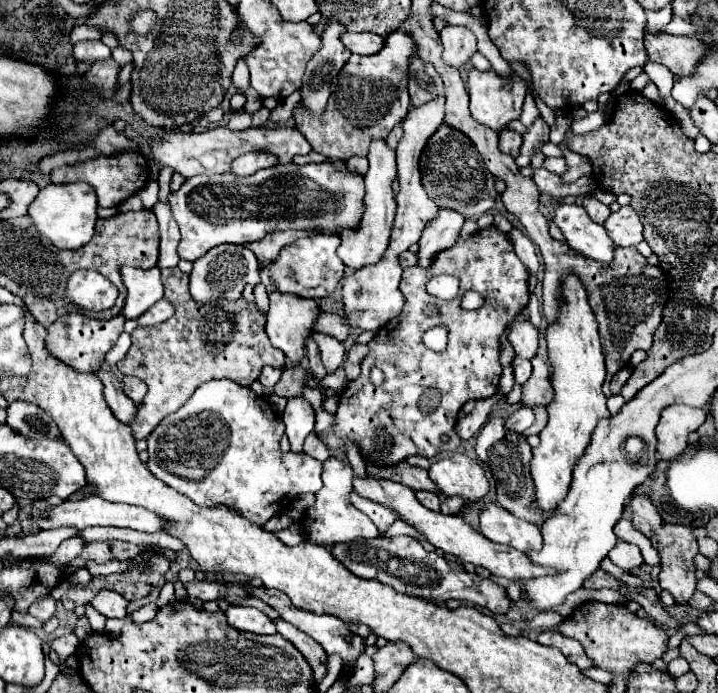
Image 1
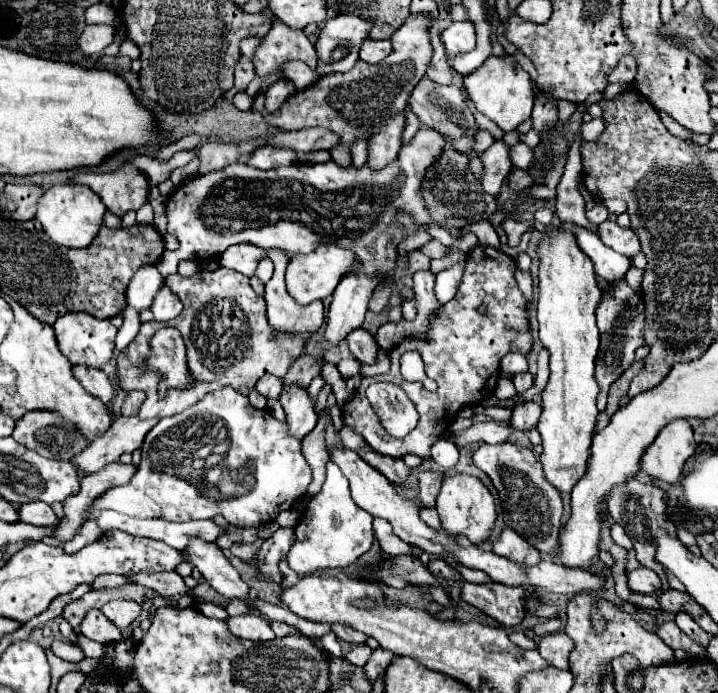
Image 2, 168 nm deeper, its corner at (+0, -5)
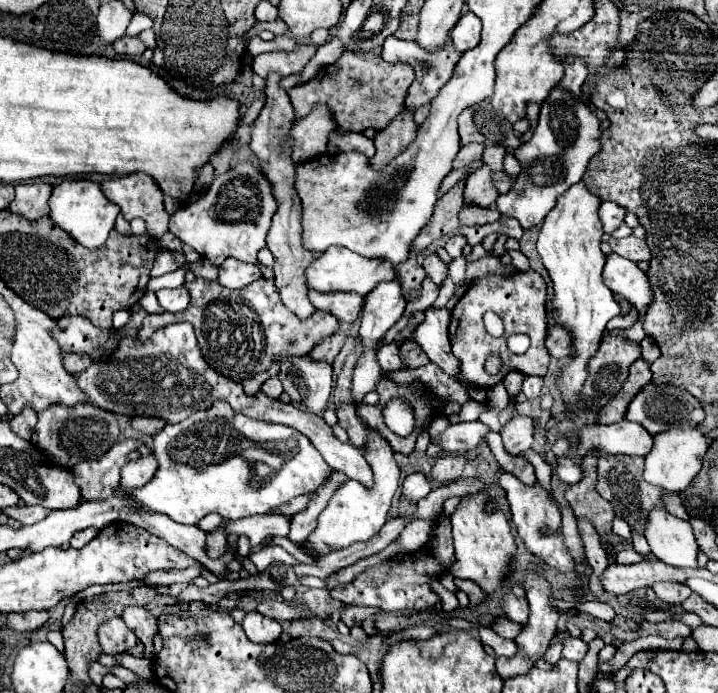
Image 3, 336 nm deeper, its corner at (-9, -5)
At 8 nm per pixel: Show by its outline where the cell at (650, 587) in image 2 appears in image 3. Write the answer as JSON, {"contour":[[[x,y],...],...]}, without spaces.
{"contour":[[[655,582],[651,588],[659,600],[669,604],[681,604],[691,594],[687,584],[677,584],[677,582]]]}

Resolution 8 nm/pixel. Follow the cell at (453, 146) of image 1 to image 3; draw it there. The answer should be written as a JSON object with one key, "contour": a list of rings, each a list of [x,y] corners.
{"contour":[[[463,204],[461,212],[459,212],[459,222],[463,226],[481,226],[481,224],[497,222],[499,218],[501,218],[501,214],[497,210],[481,208],[481,206],[475,206],[475,204]]]}

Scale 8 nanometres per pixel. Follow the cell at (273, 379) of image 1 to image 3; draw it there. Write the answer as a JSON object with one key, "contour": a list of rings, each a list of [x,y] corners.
{"contour":[[[269,378],[269,380],[263,384],[261,390],[263,390],[269,398],[279,398],[279,396],[283,394],[283,386],[281,386],[279,378]]]}

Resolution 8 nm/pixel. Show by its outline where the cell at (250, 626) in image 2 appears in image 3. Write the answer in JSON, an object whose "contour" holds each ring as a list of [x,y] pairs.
{"contour":[[[247,612],[241,626],[251,642],[275,642],[283,632],[277,620],[261,616],[259,612]]]}

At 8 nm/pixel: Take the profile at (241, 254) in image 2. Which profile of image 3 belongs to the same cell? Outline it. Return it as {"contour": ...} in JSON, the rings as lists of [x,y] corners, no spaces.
{"contour":[[[227,258],[221,268],[219,268],[219,284],[227,286],[227,288],[243,288],[251,282],[255,282],[257,278],[261,278],[261,270],[257,264],[249,264],[249,262],[241,262],[237,258]]]}

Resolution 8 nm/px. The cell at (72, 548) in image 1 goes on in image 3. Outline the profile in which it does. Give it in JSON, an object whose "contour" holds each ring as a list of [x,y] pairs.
{"contour":[[[87,528],[87,530],[83,530],[83,532],[79,532],[79,534],[75,534],[75,536],[71,538],[71,546],[73,546],[73,548],[81,548],[81,546],[89,544],[97,534],[99,534],[97,528]]]}

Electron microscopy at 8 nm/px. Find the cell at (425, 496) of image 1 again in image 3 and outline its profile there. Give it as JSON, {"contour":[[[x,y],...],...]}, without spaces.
{"contour":[[[441,454],[433,468],[431,468],[431,482],[435,486],[443,486],[443,484],[449,484],[449,482],[455,482],[457,478],[461,478],[461,472],[463,472],[463,466],[465,466],[465,458],[463,456],[453,456],[453,454]]]}

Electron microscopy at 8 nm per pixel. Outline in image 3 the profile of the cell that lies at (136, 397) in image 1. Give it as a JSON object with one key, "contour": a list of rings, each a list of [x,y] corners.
{"contour":[[[135,416],[135,418],[131,420],[131,426],[133,426],[137,432],[149,434],[149,436],[157,434],[165,424],[167,424],[167,422],[165,422],[163,418],[151,418],[151,416]]]}

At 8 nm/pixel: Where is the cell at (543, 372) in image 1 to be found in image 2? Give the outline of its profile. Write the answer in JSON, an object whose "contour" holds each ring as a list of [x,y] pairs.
{"contour":[[[528,402],[524,406],[516,406],[512,410],[512,418],[510,418],[510,426],[514,426],[514,430],[530,430],[536,426],[538,418],[540,418],[542,408],[536,402]]]}

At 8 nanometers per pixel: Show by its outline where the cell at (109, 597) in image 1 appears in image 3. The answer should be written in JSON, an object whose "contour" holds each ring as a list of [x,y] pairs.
{"contour":[[[127,606],[121,614],[123,622],[145,644],[145,656],[153,652],[153,636],[157,634],[157,618],[145,606]]]}

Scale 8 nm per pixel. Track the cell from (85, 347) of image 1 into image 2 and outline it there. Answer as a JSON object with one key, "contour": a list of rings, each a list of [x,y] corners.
{"contour":[[[72,312],[72,314],[64,314],[62,318],[58,318],[52,324],[52,328],[54,328],[56,340],[58,340],[60,352],[72,364],[84,364],[84,366],[102,368],[112,358],[114,338],[116,338],[118,330],[116,330],[116,326],[110,320],[98,320],[98,318],[92,318],[86,312]]]}

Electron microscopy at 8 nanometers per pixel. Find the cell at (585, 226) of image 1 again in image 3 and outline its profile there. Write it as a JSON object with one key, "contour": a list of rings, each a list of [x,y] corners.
{"contour":[[[611,252],[607,254],[605,270],[603,270],[603,282],[613,292],[623,294],[637,312],[647,312],[651,304],[651,286],[647,274],[631,260]]]}

